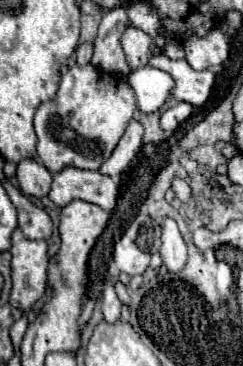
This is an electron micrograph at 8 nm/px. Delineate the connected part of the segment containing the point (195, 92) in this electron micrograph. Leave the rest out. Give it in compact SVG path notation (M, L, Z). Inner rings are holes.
M158 50L148 60L148 66L164 70L172 76L172 80L174 80L172 96L176 100L188 102L192 106L202 106L212 92L216 76L208 70L192 70L192 66L188 66L188 62L184 58L172 60L164 54L164 50Z

